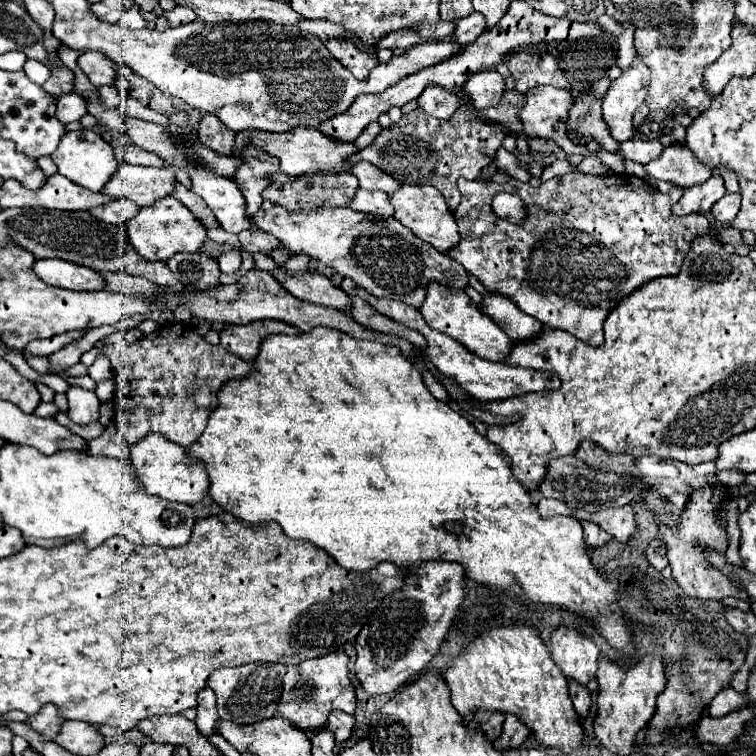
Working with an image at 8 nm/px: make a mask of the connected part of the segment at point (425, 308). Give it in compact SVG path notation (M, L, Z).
M431 282L427 288L425 302L421 304L419 312L423 314L425 322L433 330L451 336L453 340L461 342L469 352L475 352L477 356L481 356L485 360L501 362L503 358L507 358L507 354L511 350L511 338L507 334L503 334L503 330L499 330L499 326L495 326L495 322L491 322L491 318L487 318L487 314L483 314L479 310L479 306L471 306L471 300L469 300L469 296L463 294L463 290L455 290L455 294L453 294L447 286Z

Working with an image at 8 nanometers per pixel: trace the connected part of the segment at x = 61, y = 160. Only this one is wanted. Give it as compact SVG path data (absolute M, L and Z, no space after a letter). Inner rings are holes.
M87 128L77 130L77 132L67 132L61 138L57 150L51 154L51 158L57 164L59 174L63 174L71 182L75 182L83 188L89 188L93 192L99 192L115 176L115 170L119 168L119 160L115 158L113 146L109 142L105 142L99 134L95 134L93 130L87 130Z

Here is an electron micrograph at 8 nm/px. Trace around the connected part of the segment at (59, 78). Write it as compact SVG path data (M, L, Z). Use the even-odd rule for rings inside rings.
M63 66L63 70L59 70L59 74L51 72L51 78L43 84L43 90L53 96L61 96L65 92L71 92L71 82L73 82L73 72Z

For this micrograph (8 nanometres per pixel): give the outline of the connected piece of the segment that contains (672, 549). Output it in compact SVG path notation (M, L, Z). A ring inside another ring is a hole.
M723 486L716 488L715 497L714 491L714 488L704 488L698 493L693 492L688 497L687 506L685 506L685 510L681 514L681 524L679 524L679 530L677 532L671 532L665 526L659 526L659 530L661 530L661 534L663 534L665 542L667 542L669 566L673 568L675 582L691 598L697 598L701 602L705 602L705 600L723 600L727 596L735 596L735 598L747 600L747 594L741 592L739 586L731 584L731 580L727 580L723 574L719 574L719 570L711 568L709 562L703 558L701 550L697 548L697 546L707 546L707 548L715 548L715 550L721 550L721 552L727 548L727 532L717 526L715 512L731 496L726 496L727 488Z

